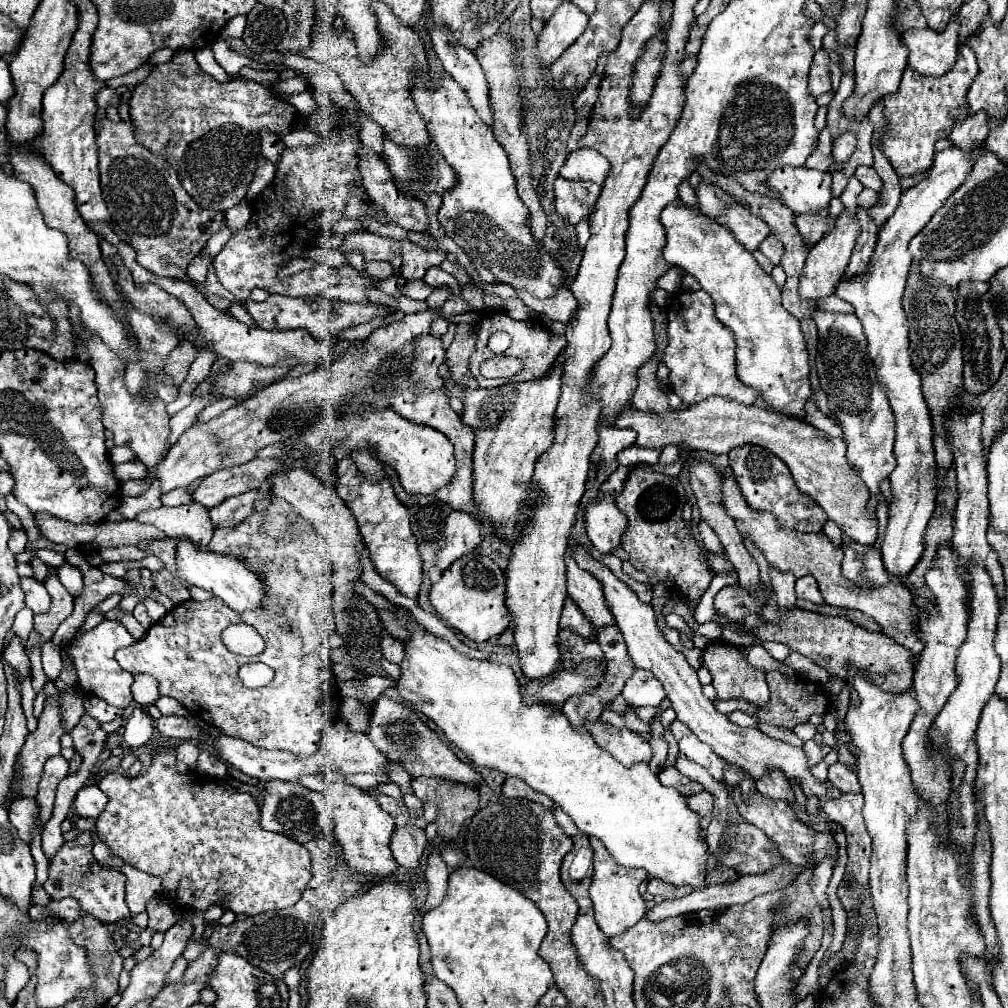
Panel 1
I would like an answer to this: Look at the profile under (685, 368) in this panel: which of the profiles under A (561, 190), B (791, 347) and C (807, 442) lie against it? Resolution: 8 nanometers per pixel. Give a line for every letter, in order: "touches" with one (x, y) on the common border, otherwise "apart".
A: apart
B: touches (735, 343)
C: touches (725, 397)

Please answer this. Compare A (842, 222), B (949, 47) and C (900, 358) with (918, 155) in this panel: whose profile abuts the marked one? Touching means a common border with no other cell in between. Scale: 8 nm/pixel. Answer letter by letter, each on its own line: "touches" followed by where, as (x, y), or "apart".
A: apart
B: touches (935, 75)
C: touches (932, 163)

